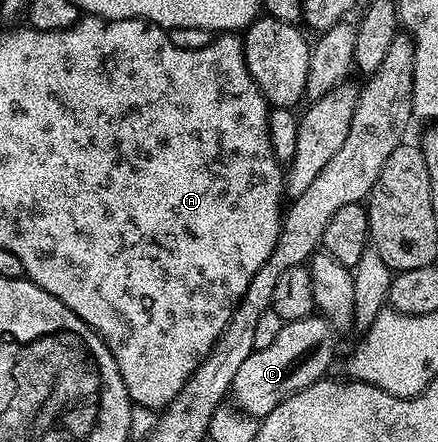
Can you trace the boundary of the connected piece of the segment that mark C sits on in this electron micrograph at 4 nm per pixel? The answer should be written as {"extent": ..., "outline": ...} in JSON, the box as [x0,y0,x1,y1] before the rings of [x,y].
{"extent":[230,314,332,418],"outline":[[[320,314],[286,321],[273,343],[265,346],[265,350],[255,350],[249,354],[249,358],[245,358],[244,364],[237,369],[237,378],[233,378],[230,391],[234,407],[249,416],[262,418],[268,416],[285,398],[308,388],[311,383],[307,380],[307,348],[325,334],[325,328],[332,328],[331,323]]]}

